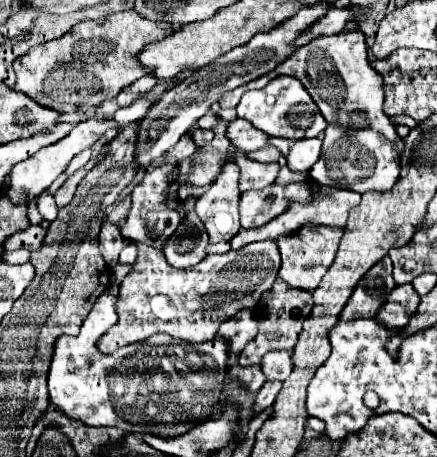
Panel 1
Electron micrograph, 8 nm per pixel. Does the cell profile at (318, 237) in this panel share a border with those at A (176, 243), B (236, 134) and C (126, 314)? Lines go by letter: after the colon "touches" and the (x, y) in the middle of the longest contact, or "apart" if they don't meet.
A: apart
B: apart
C: touches (279, 267)

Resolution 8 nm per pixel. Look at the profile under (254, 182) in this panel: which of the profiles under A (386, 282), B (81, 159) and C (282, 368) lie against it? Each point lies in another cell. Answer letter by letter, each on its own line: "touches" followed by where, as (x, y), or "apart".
A: apart
B: apart
C: apart

